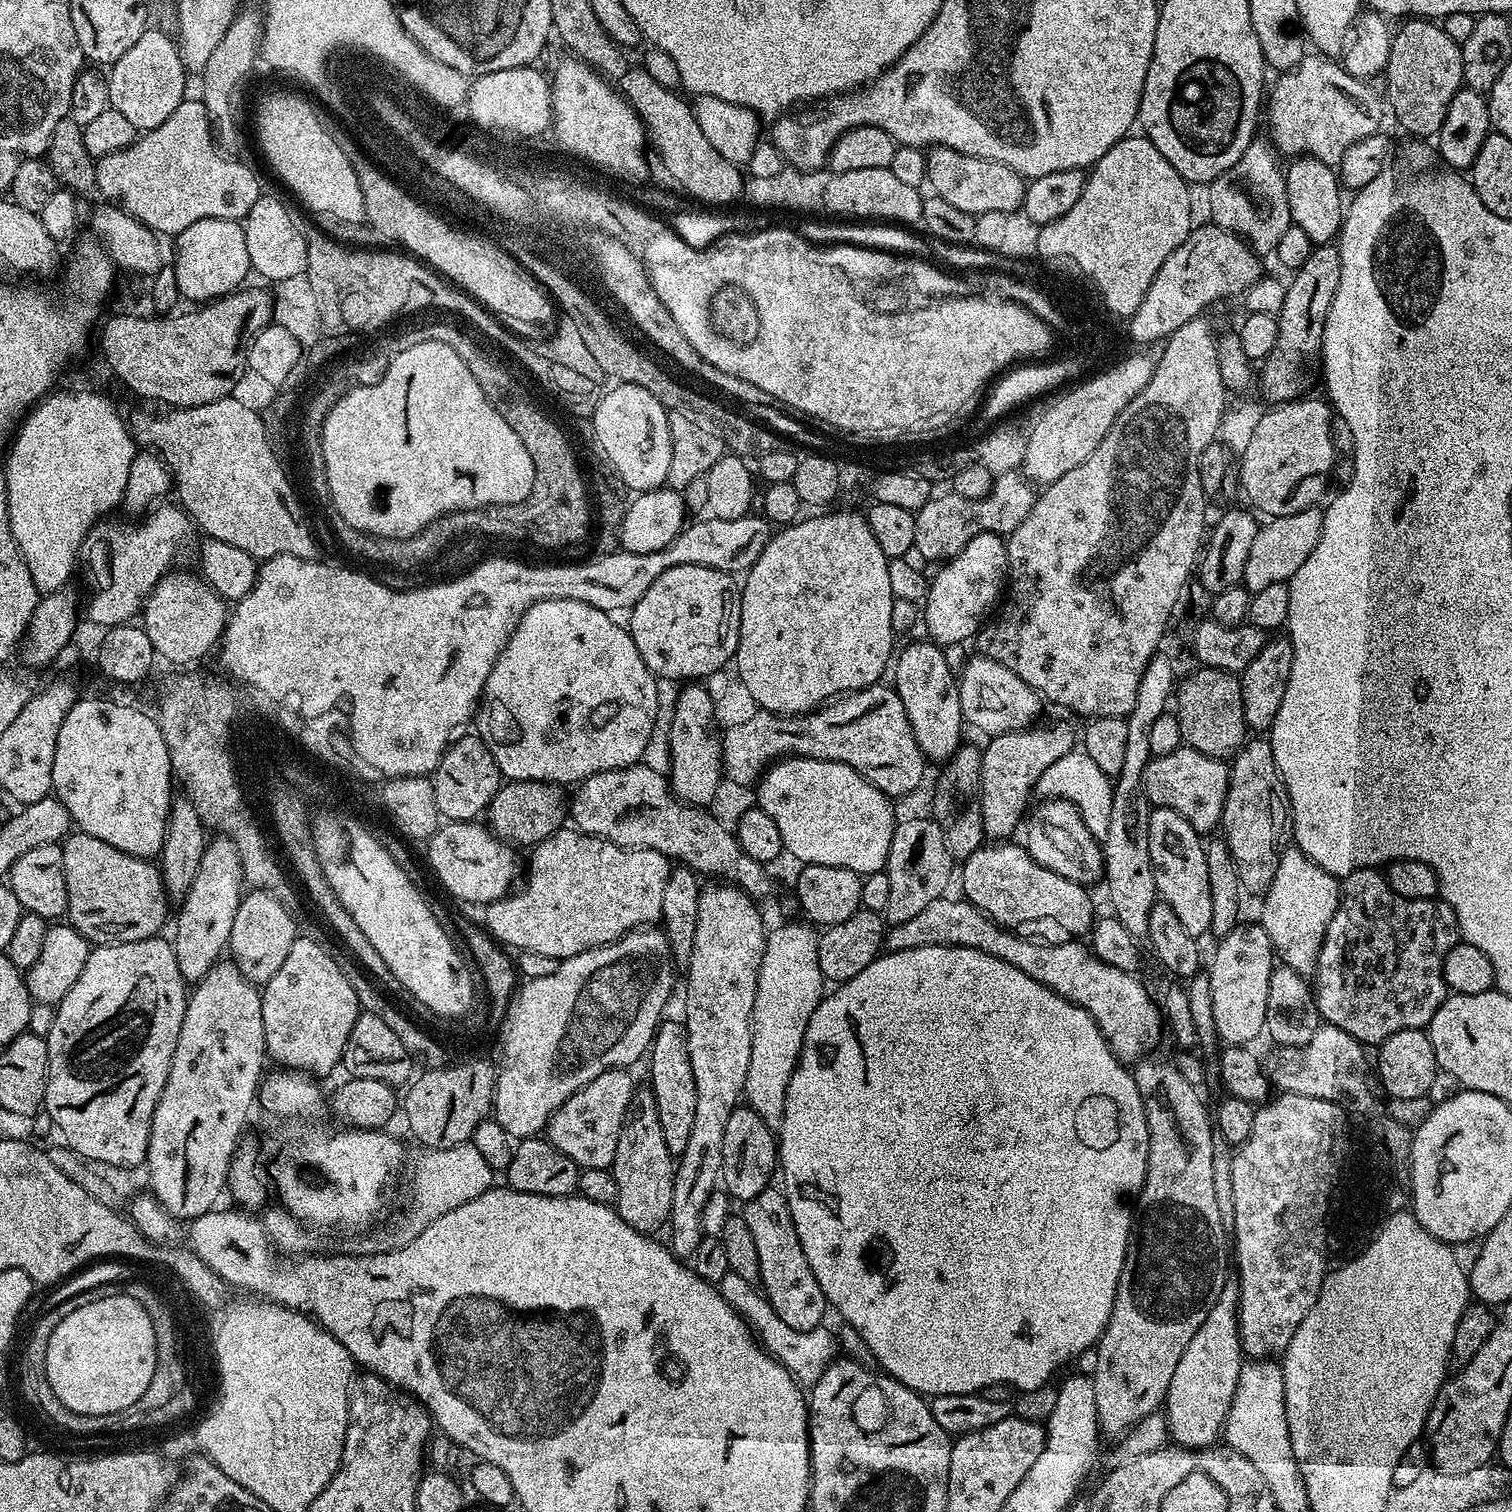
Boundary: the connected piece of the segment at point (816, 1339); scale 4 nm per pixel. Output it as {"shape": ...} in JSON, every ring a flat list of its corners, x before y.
{"shape":[[732,1271,727,1272,720,1279,718,1287,722,1298,726,1298,729,1306,748,1323,748,1327,756,1333,756,1339,764,1345,766,1351,779,1364,786,1366,786,1370,794,1377,797,1384,811,1386,828,1369,828,1365,832,1363,837,1352,836,1340,827,1332,827,1327,821,1326,814,1330,793,1330,791,1326,786,1326,786,1322,782,1322,778,1314,774,1314,774,1306,770,1306,763,1291,755,1283,740,1278]]}

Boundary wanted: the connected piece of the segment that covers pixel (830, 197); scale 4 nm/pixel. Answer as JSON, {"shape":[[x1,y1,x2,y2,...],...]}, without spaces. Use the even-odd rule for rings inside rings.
{"shape":[[889,168,878,170,846,170,837,172,827,181,823,199,823,207,837,212,837,217,873,216,876,222,899,222,904,226,912,226,924,214,924,200,914,186,906,186]]}

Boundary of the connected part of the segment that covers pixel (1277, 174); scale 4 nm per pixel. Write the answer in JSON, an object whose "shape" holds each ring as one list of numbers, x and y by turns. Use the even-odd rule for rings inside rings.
{"shape":[[1257,138,1246,146,1242,158,1207,185,1211,223,1233,232,1257,254,1275,253,1282,234,1292,225,1290,202,1286,198,1285,169,1281,157,1267,139]]}

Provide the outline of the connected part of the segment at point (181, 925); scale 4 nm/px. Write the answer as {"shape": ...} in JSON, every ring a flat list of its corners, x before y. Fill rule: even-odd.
{"shape":[[227,838,212,839,207,841,194,882,179,905,176,933,170,936,172,949,178,958,178,970,182,970,186,982,199,982,225,955,230,930,234,930,234,914,238,914,242,889,246,884,234,842]]}

